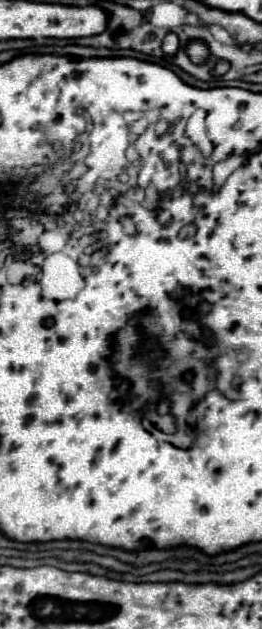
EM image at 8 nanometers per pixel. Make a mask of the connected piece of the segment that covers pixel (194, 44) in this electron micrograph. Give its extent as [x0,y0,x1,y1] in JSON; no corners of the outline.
[185,41,209,63]

